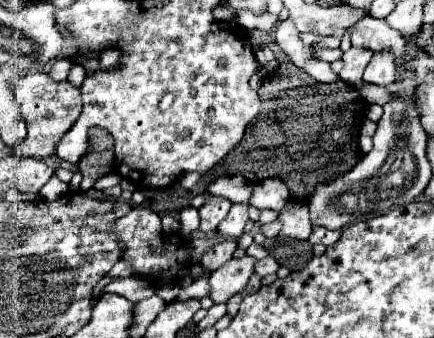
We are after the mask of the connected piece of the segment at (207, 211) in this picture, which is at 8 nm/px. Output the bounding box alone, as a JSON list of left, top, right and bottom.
[198,197,232,233]

